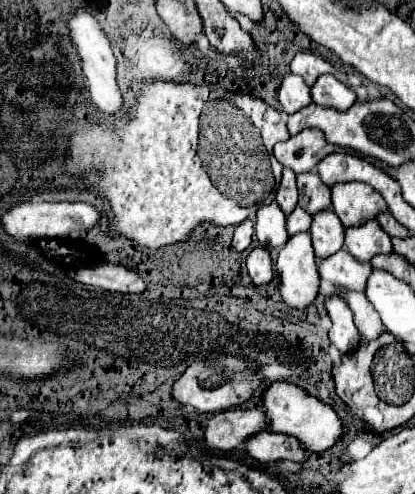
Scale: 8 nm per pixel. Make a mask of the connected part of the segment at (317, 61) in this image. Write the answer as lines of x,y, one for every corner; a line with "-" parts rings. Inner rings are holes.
299,52
299,54
295,54
295,58
291,60
291,66
289,66
289,68
291,68
293,74
303,76
305,84
309,84
309,86
311,86
321,74
325,74
325,72
335,74
341,82
347,84
347,76
345,76
343,72
337,72
327,60
323,60
321,56
313,54
313,52

